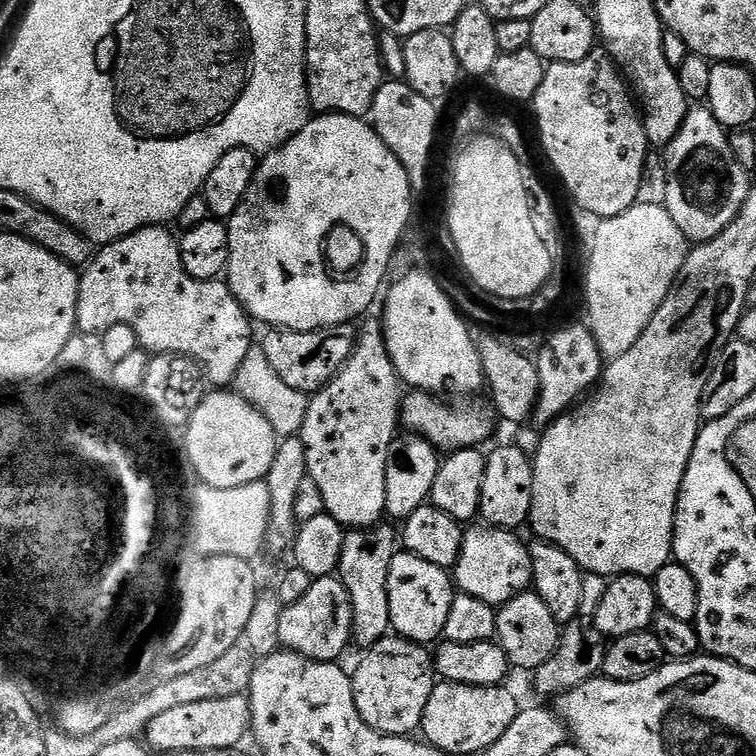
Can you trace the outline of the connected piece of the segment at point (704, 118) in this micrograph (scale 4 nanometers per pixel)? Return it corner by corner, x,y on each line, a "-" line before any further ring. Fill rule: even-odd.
706,106
689,111
678,134
666,146
668,185
662,203
682,230
685,241
705,244
726,230
748,200
749,169
743,168
730,150
729,133

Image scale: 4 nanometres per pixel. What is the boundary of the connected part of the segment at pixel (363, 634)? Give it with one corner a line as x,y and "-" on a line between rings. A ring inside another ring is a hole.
384,527
352,530
344,537
338,576
343,580
352,603
352,635
357,645
359,643
364,644
363,646
377,644
379,640
389,635
392,626
388,579
390,562
398,551
398,532
397,529
395,532
392,528

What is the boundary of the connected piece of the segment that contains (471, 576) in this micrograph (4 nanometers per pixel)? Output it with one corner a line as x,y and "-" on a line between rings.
469,527
464,533
462,554
454,569
454,584
460,592
470,594
487,604
499,606
533,587
529,545
523,544
516,537
519,535
507,528
479,527

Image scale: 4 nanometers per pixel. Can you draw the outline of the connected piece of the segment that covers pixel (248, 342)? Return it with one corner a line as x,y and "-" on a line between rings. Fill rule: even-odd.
153,226
143,228
129,236
123,236
120,240
115,240
112,244
105,244
93,255
92,260
83,271
80,272
80,289
78,290
78,314
76,315
77,329
86,336
103,336
106,330
110,330
110,326
130,326
130,330
134,330
136,335
136,343
141,349
149,354
174,354
175,356
191,356
193,360
197,360
204,370
204,374
209,385
215,386
217,389
224,390
229,386
235,385
236,375
238,374
238,366
242,366
242,362
246,358
246,354
254,346
252,340
253,321
250,319
244,307
238,302
238,298
234,298
234,294
227,286
223,279
218,280
195,280
190,274
186,274
186,270
182,266
182,254
180,253
179,239
168,233
169,229
164,226

